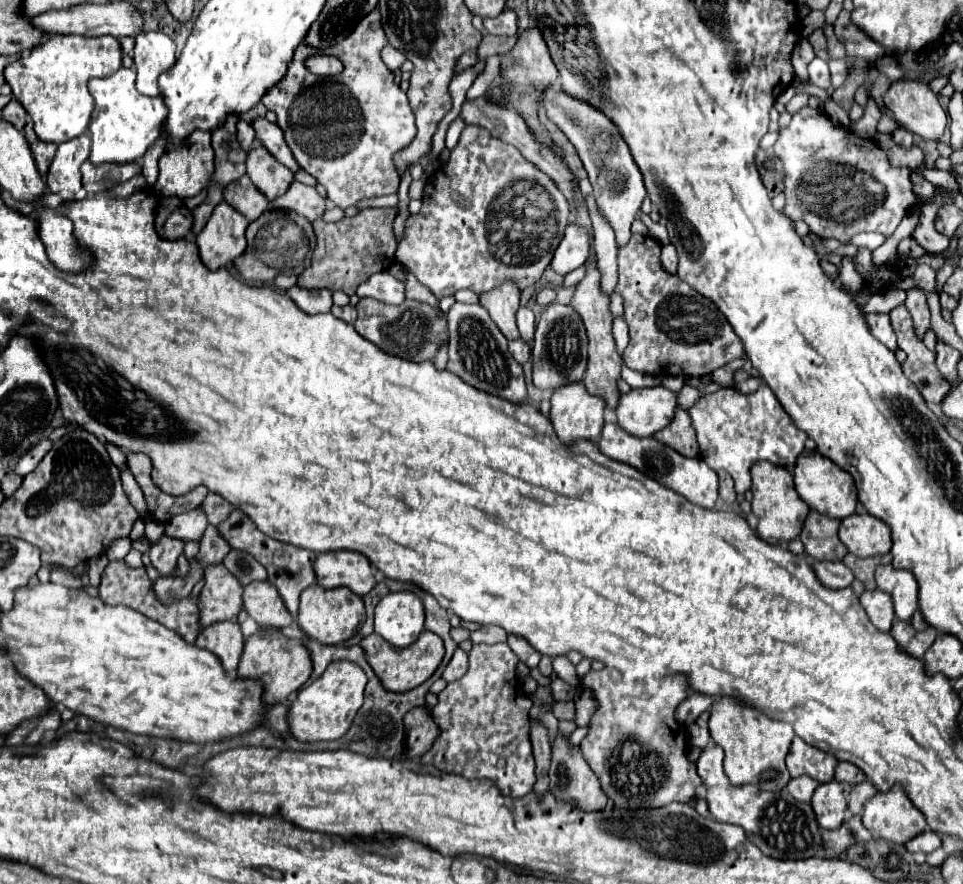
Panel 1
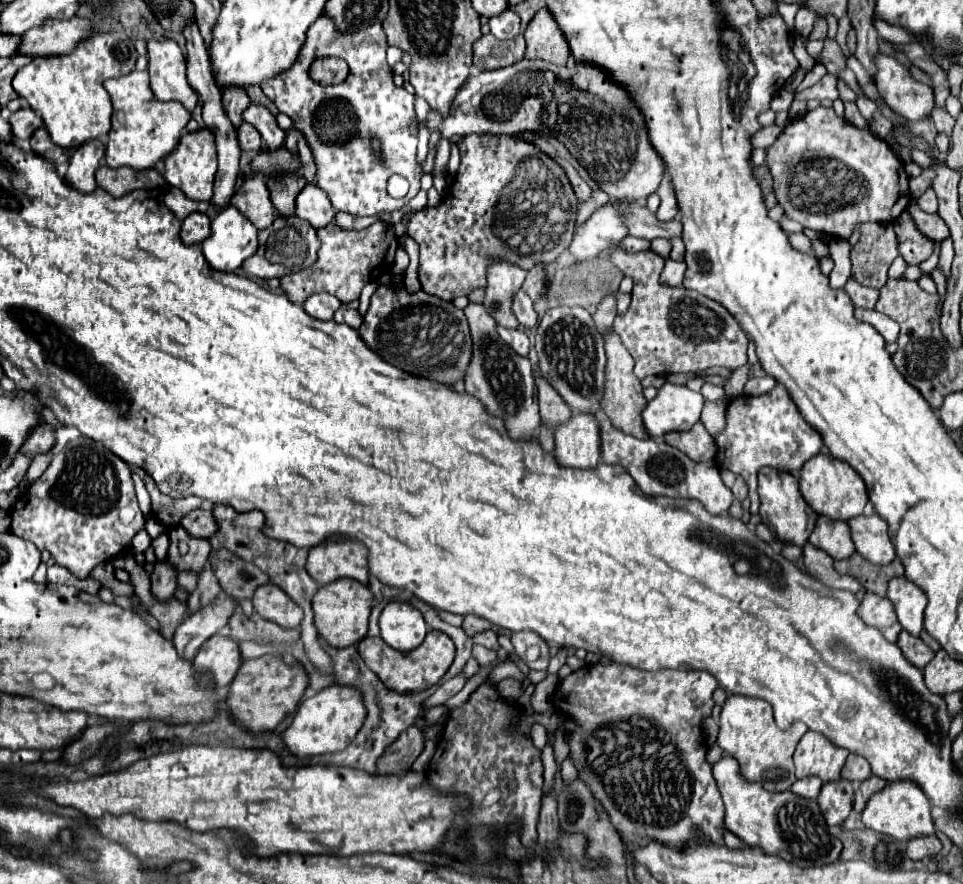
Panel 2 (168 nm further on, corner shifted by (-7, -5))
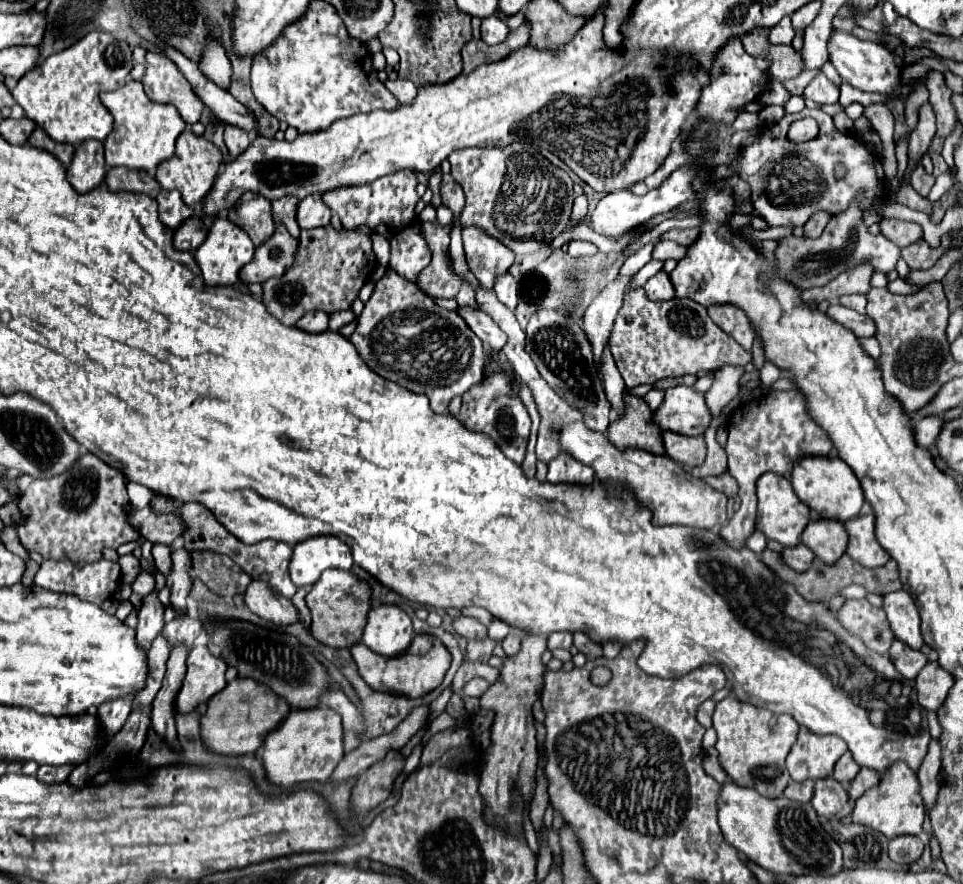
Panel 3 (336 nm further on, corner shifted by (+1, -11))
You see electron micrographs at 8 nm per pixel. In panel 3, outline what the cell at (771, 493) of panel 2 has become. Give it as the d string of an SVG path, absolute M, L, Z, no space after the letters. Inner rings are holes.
M766 472L756 482L758 492L758 516L756 516L756 530L760 530L768 540L776 540L782 546L796 546L800 542L802 530L810 522L810 508L798 500L792 490L792 484L774 472Z

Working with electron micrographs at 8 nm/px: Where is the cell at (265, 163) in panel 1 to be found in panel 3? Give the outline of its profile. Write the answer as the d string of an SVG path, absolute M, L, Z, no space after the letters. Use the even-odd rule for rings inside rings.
M282 196L278 200L272 200L272 216L276 224L284 224L294 238L300 236L300 228L296 224L296 206L298 198L296 196Z

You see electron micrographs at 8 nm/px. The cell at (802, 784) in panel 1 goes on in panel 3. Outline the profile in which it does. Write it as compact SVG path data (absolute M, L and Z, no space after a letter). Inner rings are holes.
M804 780L804 782L790 782L784 790L786 798L794 798L796 802L810 802L814 794L814 782L812 780Z

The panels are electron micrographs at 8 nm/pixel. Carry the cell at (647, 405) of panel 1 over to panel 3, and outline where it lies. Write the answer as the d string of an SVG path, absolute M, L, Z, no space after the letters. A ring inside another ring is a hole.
M674 386L666 390L664 402L660 404L658 410L654 410L652 414L652 422L656 426L660 426L662 430L670 430L670 432L678 432L678 434L686 434L686 436L700 436L704 432L704 428L710 422L710 412L704 404L704 394L694 392L690 386Z

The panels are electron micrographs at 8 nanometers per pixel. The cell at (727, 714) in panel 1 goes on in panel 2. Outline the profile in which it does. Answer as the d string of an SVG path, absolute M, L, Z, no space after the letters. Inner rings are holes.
M728 696L720 714L718 746L738 760L740 772L746 780L760 782L768 792L784 792L796 780L792 754L806 730L808 728L802 722L794 722L788 730L776 728L770 704L760 698Z

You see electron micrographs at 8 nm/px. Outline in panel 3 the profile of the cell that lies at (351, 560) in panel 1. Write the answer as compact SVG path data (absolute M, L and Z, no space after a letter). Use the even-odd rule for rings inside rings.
M336 536L308 538L294 546L290 576L298 588L310 588L318 582L324 570L338 568L348 572L352 564L352 550L344 540Z

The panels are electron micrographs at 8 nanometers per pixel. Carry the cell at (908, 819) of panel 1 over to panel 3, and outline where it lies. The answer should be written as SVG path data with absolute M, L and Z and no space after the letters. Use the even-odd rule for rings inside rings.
M894 762L894 766L882 774L882 782L874 786L874 790L868 790L858 798L852 820L862 826L870 826L872 830L882 832L888 840L898 838L898 836L918 836L922 832L922 822L924 822L924 806L922 798L918 794L918 778L916 774L906 766L906 762Z

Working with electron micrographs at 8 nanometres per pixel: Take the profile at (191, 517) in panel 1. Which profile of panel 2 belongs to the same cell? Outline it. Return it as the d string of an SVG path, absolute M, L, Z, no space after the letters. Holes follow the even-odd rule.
M176 526L170 530L170 546L168 546L168 560L182 570L192 570L196 574L202 572L204 564L208 562L210 554L210 542L204 538L190 536L182 526Z

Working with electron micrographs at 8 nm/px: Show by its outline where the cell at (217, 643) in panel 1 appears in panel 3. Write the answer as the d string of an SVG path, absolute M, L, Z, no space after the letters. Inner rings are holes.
M194 646L188 654L188 672L176 702L178 712L190 714L218 694L226 686L226 668L228 664L222 658L212 656L206 646Z

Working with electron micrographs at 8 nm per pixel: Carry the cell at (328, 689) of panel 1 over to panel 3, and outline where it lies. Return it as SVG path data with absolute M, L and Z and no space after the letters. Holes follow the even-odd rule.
M326 706L294 708L288 718L272 730L262 748L266 776L278 786L292 786L308 780L328 780L338 762L344 758L344 728L338 712Z

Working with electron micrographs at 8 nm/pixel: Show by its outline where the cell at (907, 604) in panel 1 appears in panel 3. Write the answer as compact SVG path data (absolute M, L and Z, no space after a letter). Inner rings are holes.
M898 590L898 592L886 594L882 610L886 612L890 628L898 640L906 642L910 648L916 648L916 650L924 644L920 636L918 608L914 598L908 592Z

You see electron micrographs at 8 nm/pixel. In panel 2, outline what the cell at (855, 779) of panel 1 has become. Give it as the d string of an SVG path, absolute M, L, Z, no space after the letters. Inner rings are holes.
M850 754L846 764L844 764L844 768L842 768L842 778L850 780L850 782L856 782L856 784L864 782L870 774L872 774L870 764L858 754Z

